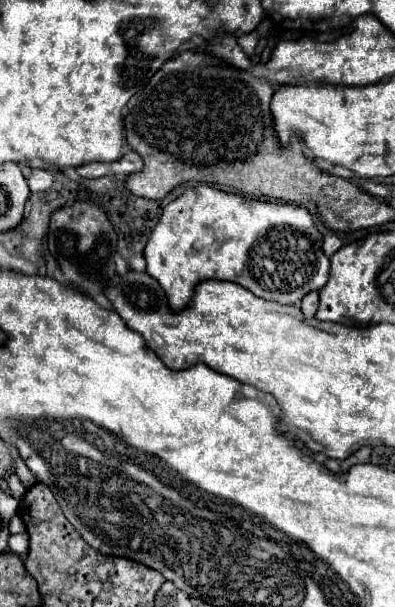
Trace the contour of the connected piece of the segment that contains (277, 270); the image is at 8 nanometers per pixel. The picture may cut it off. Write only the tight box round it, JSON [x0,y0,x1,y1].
[145,185,329,309]

